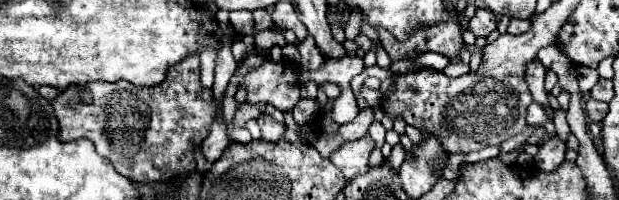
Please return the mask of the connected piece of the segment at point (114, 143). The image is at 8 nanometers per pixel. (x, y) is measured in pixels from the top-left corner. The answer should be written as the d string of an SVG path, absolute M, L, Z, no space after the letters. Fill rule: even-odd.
M197 53L187 55L181 63L169 67L167 79L161 85L137 87L129 81L85 83L79 89L79 99L91 101L91 105L87 105L83 113L75 109L75 121L63 121L63 129L67 129L67 133L79 133L79 137L93 141L97 153L107 157L119 175L137 183L161 181L179 173L195 171L193 151L191 151L191 161L189 161L189 145L193 149L193 145L201 143L209 135L211 123L215 119L215 105L213 105L211 89L205 89L199 81L199 55Z

